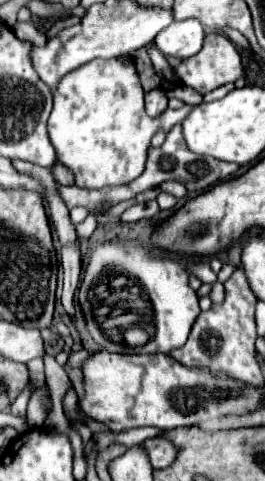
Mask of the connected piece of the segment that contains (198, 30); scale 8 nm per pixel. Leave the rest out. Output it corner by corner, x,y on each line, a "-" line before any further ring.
198,20
172,22
168,28
160,30
160,36
156,36
154,42
158,52
164,56
190,58
202,48
204,28

